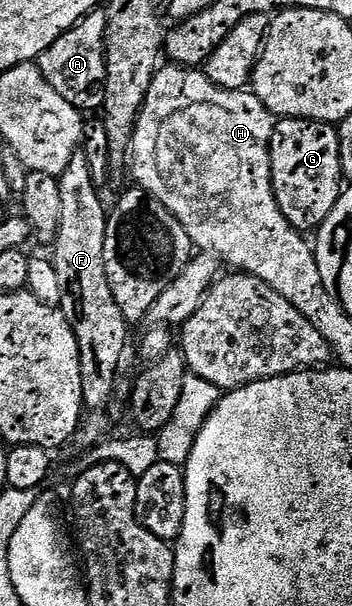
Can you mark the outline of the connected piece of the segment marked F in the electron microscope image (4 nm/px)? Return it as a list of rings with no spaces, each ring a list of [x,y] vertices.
[[[80,151],[69,159],[69,167],[58,177],[61,187],[61,227],[53,246],[55,270],[61,279],[63,300],[61,308],[71,318],[75,328],[83,376],[83,400],[86,408],[99,411],[111,401],[119,385],[119,368],[127,353],[129,326],[121,307],[113,299],[105,267],[105,235],[107,234],[108,206],[103,206],[91,161]]]

